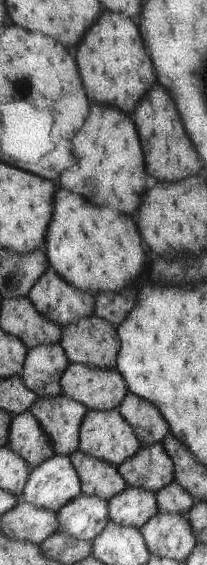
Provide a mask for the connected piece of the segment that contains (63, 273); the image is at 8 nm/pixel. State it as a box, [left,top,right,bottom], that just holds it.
[42,192,145,296]

